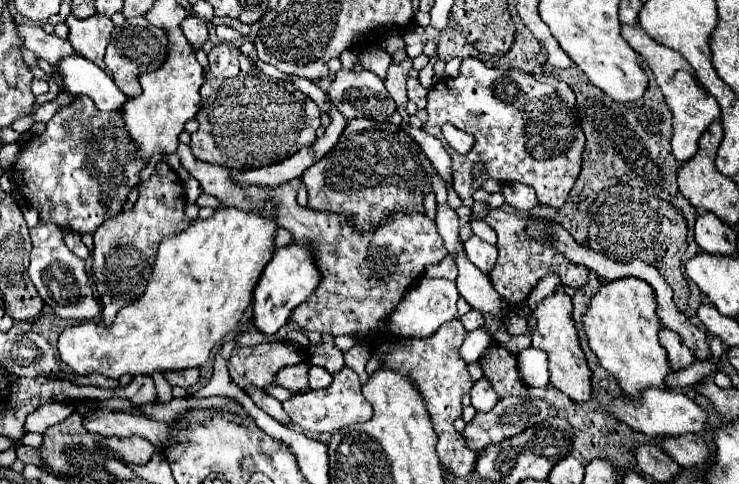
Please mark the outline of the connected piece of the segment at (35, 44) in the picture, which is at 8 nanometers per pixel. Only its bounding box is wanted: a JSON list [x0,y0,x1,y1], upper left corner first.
[18,25,76,89]

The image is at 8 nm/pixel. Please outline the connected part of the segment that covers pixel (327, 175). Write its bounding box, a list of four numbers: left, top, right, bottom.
[300,119,436,231]

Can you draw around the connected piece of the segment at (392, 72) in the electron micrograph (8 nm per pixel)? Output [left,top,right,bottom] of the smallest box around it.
[386,59,412,107]

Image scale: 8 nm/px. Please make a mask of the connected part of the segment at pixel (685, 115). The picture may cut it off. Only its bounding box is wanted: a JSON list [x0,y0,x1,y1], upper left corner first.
[622,23,720,163]

